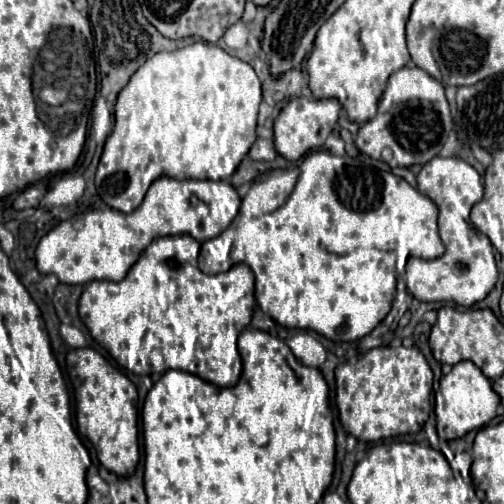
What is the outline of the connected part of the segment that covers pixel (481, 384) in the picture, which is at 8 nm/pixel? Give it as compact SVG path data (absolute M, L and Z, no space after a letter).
M458 362L446 376L442 376L439 389L434 393L434 411L436 428L446 431L450 440L462 438L474 428L486 426L494 416L500 404L500 396L492 390L492 382L476 368L472 362Z

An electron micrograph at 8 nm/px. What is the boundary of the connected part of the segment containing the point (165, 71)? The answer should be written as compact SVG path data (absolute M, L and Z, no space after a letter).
M198 40L174 52L154 54L132 74L132 80L118 94L114 106L116 124L96 170L96 190L100 198L120 212L132 212L140 206L150 184L160 176L178 180L228 180L256 142L260 102L260 80L254 68L214 44Z

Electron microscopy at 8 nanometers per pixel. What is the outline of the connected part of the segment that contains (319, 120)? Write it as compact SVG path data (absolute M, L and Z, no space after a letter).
M294 98L290 100L274 120L274 146L286 160L300 160L310 148L320 148L330 132L336 128L338 114L342 106L338 100L314 100L314 98Z

